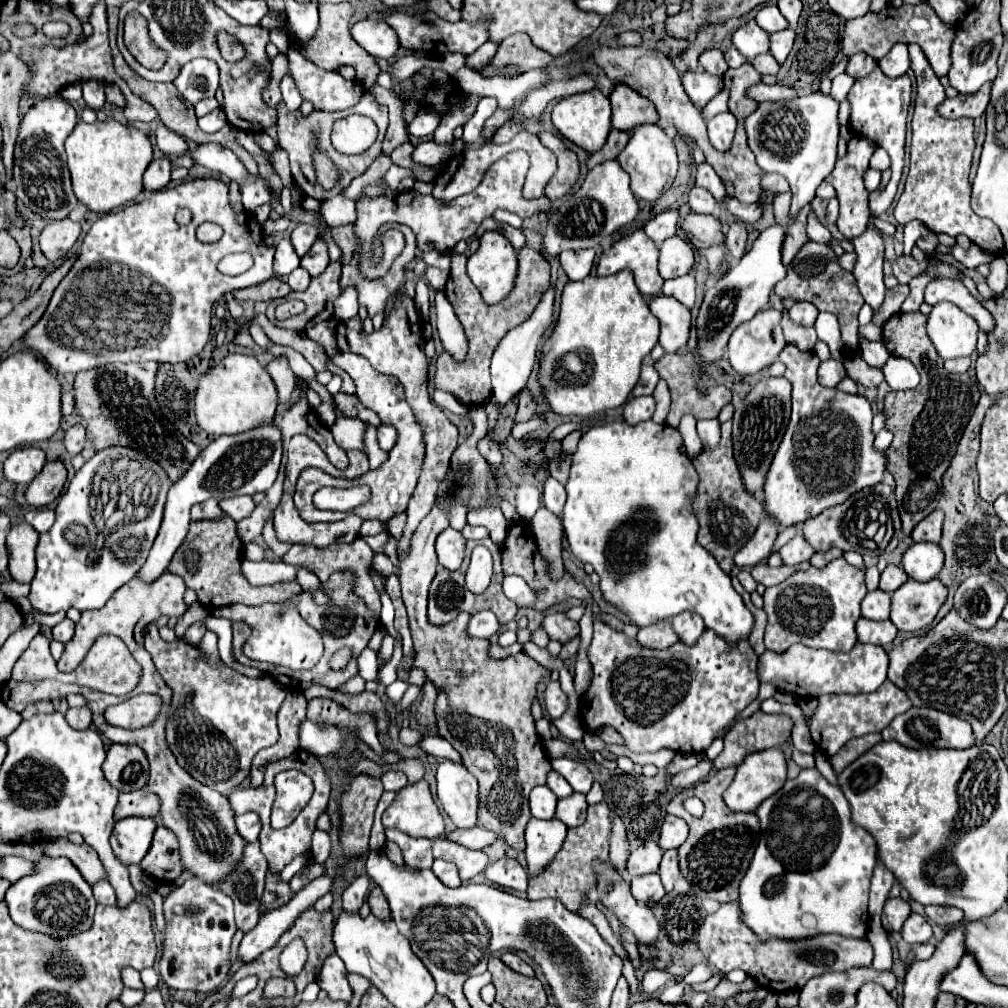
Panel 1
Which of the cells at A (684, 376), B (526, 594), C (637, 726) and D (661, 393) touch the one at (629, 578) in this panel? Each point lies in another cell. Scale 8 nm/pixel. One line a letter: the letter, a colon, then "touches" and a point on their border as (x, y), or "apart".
A: touches (671, 425)
B: apart
C: touches (724, 639)
D: touches (657, 422)

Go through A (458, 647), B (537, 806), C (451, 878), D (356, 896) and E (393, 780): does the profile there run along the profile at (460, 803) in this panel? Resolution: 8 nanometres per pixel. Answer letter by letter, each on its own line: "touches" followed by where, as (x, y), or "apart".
A: touches (478, 790)
B: apart
C: apart
D: apart
E: apart

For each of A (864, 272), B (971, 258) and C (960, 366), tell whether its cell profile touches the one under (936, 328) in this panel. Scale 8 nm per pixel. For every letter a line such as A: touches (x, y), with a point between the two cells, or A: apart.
A: apart
B: apart
C: touches (957, 357)

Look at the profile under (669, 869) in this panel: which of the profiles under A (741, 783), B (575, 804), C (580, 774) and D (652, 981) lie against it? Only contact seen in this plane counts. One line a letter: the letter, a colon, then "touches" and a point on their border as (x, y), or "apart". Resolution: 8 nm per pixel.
A: apart
B: apart
C: apart
D: apart

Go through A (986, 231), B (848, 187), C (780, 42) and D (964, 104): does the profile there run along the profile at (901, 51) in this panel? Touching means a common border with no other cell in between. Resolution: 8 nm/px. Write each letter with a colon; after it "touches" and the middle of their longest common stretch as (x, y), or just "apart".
A: touches (909, 56)
B: apart
C: apart
D: apart

